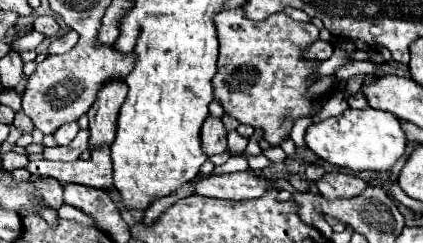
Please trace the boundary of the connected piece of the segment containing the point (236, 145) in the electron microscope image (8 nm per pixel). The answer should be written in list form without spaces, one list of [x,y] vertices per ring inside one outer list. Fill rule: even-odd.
[[[230,131],[230,133],[228,133],[228,149],[230,149],[232,153],[244,151],[246,145],[248,145],[248,137],[242,137],[238,131]]]

